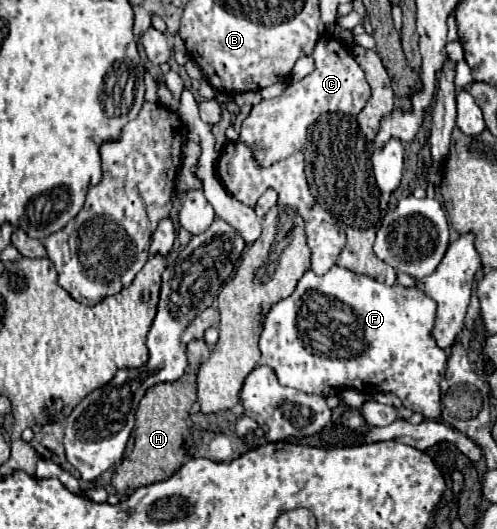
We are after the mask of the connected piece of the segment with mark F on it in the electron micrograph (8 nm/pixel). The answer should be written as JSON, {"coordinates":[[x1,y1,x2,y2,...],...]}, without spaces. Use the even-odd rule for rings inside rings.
{"coordinates":[[339,265,331,267,325,275,317,275,309,269,299,279,295,291,287,299,275,303,265,317,265,327,259,339,263,363,269,365,275,375,279,375,281,385,299,389,303,393,329,397,347,387,353,387,361,393,389,391,395,393,405,407,421,413,425,419,439,419,439,383,445,377,447,355,431,337,435,307,435,301,419,287,403,287,399,283,389,287]]}

